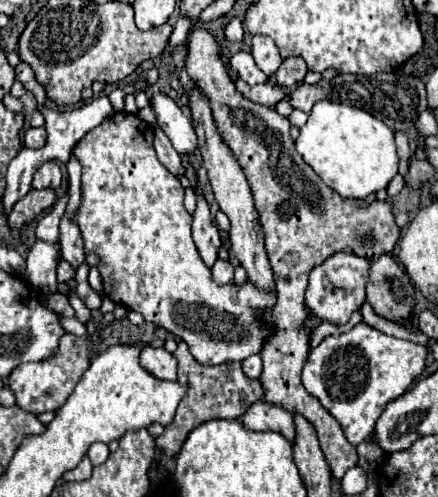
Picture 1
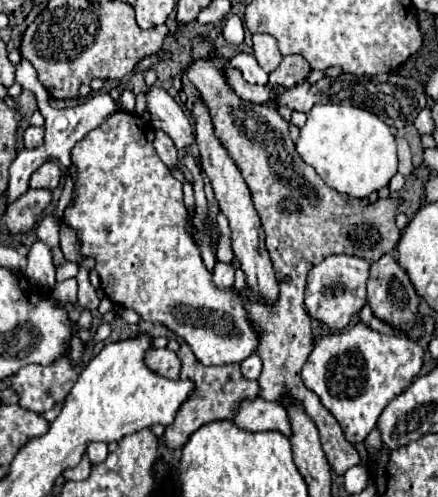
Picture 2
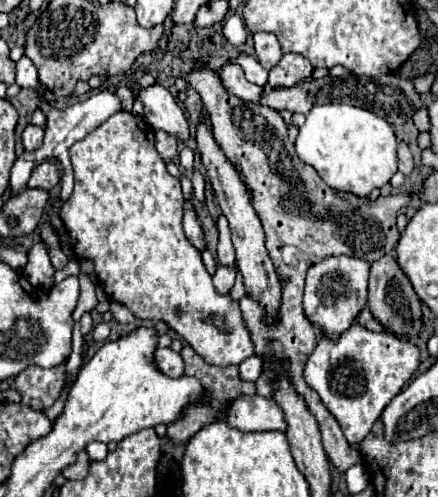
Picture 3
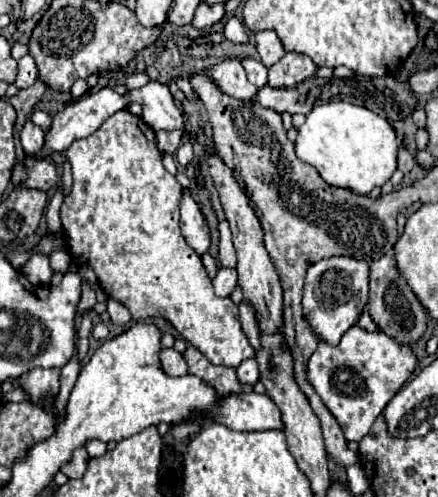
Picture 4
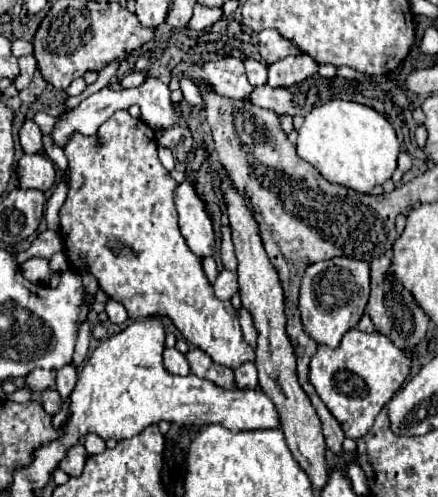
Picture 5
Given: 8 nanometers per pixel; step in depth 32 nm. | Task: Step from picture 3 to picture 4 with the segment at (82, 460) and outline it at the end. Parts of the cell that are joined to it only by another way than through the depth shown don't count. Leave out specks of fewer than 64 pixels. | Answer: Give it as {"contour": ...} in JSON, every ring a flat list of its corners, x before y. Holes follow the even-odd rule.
{"contour":[[78,448,72,456,72,462,62,466,62,472,68,478,80,478,80,476,84,476,86,468,88,468,88,452,86,452,86,448]]}

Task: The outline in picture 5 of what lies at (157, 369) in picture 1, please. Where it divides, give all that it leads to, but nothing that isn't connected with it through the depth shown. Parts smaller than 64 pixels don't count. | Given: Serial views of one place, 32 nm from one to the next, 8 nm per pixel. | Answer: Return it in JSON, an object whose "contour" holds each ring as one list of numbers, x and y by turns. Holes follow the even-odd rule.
{"contour":[[166,348,166,350,164,350,164,368,166,368,170,374,176,374,176,376,186,376,186,374,190,374,186,356,180,354,176,348]]}

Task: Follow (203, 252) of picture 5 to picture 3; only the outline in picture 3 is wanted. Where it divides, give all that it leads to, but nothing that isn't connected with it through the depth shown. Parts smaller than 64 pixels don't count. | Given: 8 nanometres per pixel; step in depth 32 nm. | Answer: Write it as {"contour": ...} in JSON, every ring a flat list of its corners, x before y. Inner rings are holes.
{"contour":[[184,202,184,232,198,250,206,248,204,230,202,230,202,226,198,222,198,216,196,216,196,210,194,210,194,206,190,202]]}

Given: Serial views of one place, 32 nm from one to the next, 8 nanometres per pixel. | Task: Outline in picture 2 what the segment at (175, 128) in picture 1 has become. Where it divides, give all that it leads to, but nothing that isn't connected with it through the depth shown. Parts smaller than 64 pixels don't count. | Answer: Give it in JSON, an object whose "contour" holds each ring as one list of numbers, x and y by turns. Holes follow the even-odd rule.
{"contour":[[152,88,146,94,146,100,148,100,148,112,152,114,154,128,164,130,180,152,196,144,194,130,190,130,190,118,184,114,184,110,166,90]]}

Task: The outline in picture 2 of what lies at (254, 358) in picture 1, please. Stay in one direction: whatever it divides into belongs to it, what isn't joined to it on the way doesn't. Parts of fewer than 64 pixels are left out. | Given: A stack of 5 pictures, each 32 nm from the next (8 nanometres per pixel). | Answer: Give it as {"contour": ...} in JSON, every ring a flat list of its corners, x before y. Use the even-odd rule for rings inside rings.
{"contour":[[252,354,250,358,246,358,242,364,242,374,248,378,248,380,258,380,260,372,262,372,262,360,258,354]]}

